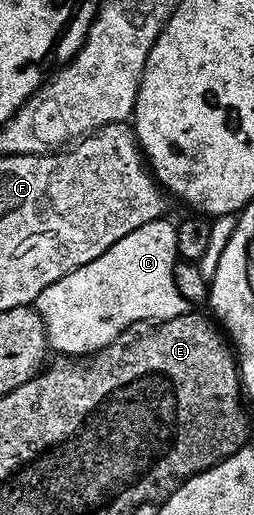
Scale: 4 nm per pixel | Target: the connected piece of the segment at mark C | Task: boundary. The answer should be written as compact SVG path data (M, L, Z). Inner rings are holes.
M164 218L137 226L133 234L125 234L121 242L113 242L101 258L93 258L93 262L77 266L77 270L65 274L65 278L57 278L57 282L41 290L33 307L43 320L52 353L59 352L55 354L63 358L81 358L113 342L133 322L168 320L188 311L187 300L181 298L181 294L177 294L177 286L173 286L173 270L179 260L179 251L175 224L169 220Z

